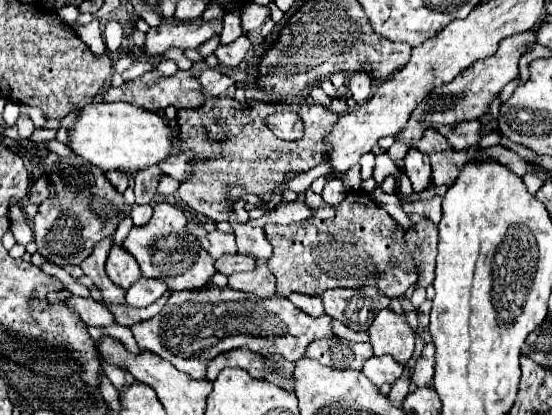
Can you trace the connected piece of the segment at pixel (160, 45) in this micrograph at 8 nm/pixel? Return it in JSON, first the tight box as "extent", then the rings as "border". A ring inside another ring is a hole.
{"extent":[143,21,223,57],"border":[[[165,21],[163,25],[149,29],[143,53],[147,53],[147,57],[159,57],[173,47],[199,49],[199,45],[221,35],[221,31],[223,21]]]}

